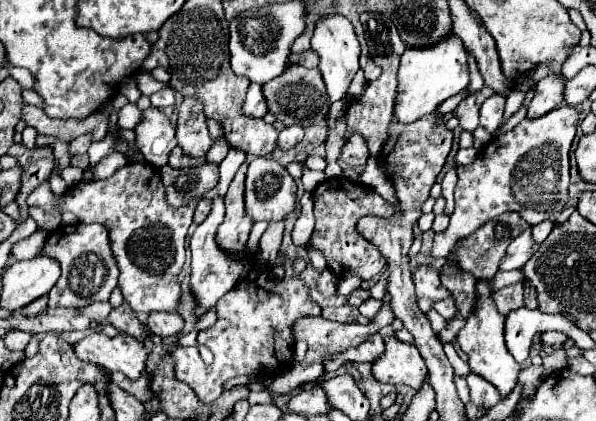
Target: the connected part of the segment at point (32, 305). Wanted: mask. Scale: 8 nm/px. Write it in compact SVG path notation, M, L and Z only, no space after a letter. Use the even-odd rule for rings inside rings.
M47 296L37 298L35 302L29 302L23 310L17 310L17 312L19 312L19 314L25 314L25 316L37 316L37 314L41 314L43 310L47 310Z

